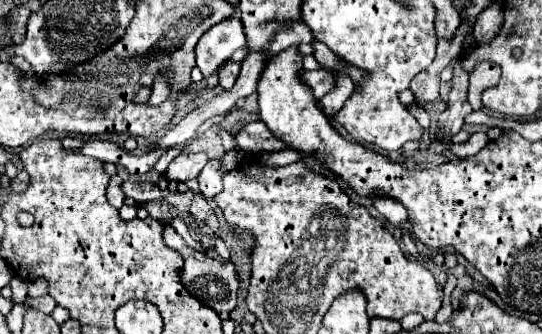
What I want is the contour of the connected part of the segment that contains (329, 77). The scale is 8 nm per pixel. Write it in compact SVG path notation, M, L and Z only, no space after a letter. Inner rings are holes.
M317 69L317 71L303 71L303 81L313 89L315 99L325 97L329 91L335 89L337 85L337 75L327 69Z

